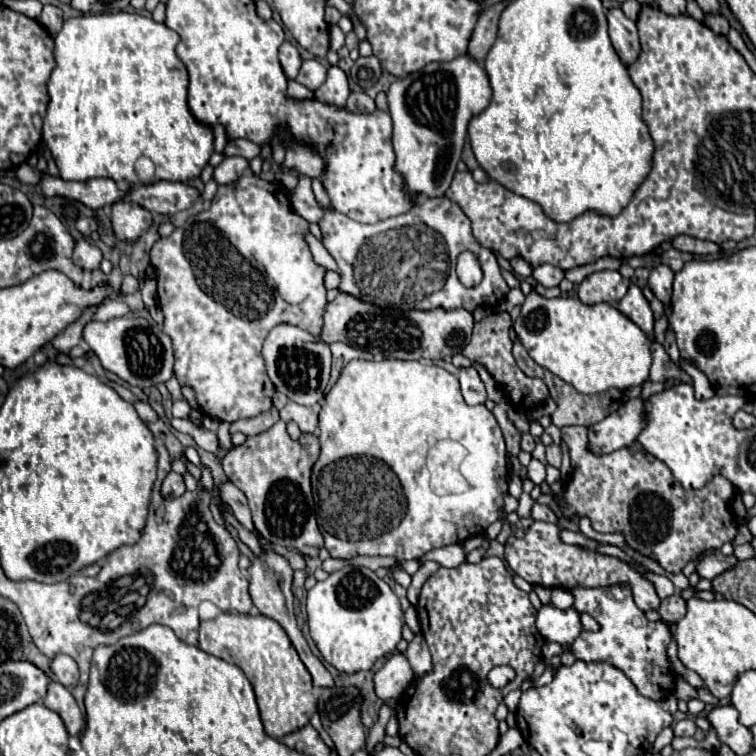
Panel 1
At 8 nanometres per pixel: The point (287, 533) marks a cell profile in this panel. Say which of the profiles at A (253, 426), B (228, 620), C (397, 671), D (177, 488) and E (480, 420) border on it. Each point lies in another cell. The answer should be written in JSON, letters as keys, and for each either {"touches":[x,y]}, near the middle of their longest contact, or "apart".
{"A":{"touches":[265,430]},"B":"apart","C":"apart","D":"apart","E":{"touches":[313,494]}}

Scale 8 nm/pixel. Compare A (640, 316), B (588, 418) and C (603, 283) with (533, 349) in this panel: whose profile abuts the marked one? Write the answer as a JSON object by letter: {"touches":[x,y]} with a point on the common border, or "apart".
{"A":{"touches":[632,321]},"B":{"touches":[560,377]},"C":{"touches":[596,303]}}

